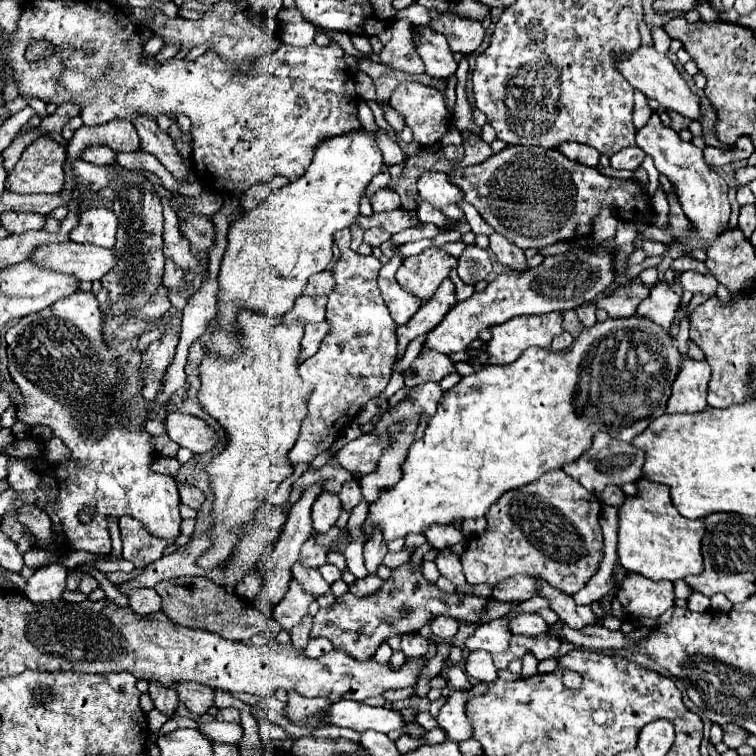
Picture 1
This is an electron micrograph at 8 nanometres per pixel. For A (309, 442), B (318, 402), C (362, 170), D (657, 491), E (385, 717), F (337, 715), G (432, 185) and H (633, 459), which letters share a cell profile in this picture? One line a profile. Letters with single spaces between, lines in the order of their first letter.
A B
C
D
E F
G
H

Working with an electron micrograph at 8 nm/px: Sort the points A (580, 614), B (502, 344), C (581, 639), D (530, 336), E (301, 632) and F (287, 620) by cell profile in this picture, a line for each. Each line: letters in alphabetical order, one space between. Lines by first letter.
A
B D
C
E
F

